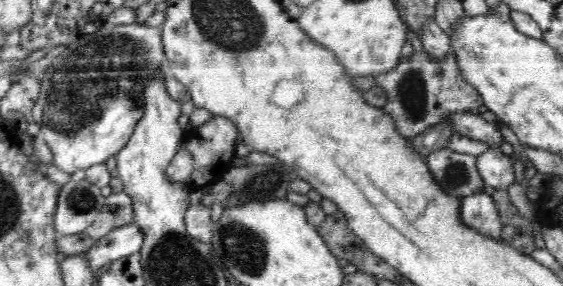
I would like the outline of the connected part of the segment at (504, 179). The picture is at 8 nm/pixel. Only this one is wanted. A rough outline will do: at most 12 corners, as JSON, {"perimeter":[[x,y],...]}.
{"perimeter":[[493,148],[476,158],[488,191],[515,182],[513,160]]}

